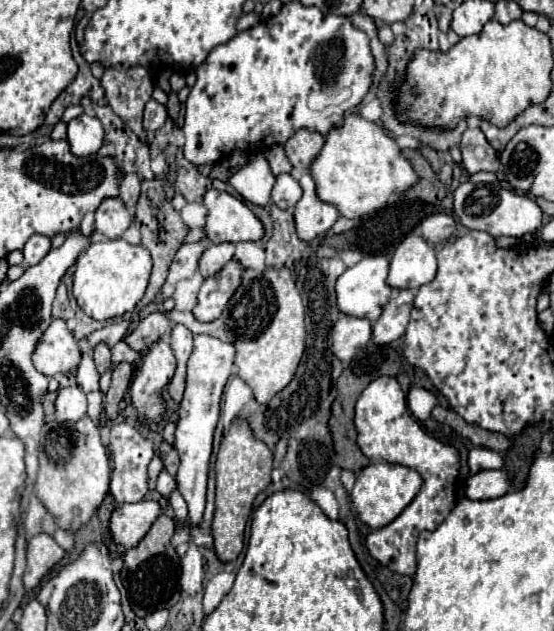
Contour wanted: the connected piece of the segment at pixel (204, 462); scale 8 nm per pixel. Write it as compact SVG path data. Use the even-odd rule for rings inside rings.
M194 335L194 351L188 359L186 391L178 409L178 427L176 427L176 449L180 455L178 467L178 489L188 503L190 525L200 525L204 505L206 505L206 477L208 463L212 453L212 435L220 415L220 397L228 377L234 371L234 345L224 343L210 335Z

